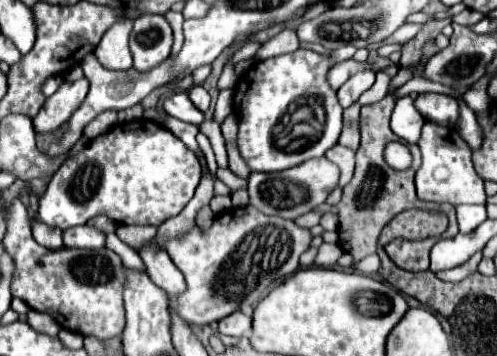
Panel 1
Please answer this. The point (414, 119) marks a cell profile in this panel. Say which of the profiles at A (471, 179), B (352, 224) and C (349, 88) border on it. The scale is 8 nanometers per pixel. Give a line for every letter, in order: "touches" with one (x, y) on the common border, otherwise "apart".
A: touches (421, 132)
B: touches (389, 122)
C: apart

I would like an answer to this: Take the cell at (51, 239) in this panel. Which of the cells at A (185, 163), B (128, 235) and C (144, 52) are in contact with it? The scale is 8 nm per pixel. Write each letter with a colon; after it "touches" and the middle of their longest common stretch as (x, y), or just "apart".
A: touches (48, 224)
B: apart
C: apart

